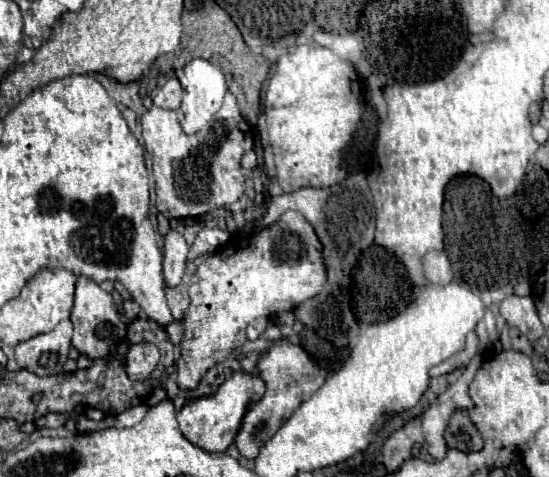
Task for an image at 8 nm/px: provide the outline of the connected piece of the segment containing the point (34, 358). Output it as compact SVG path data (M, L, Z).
M62 320L52 332L38 334L16 346L16 362L38 376L62 374L62 366L68 360L72 338L72 322Z

